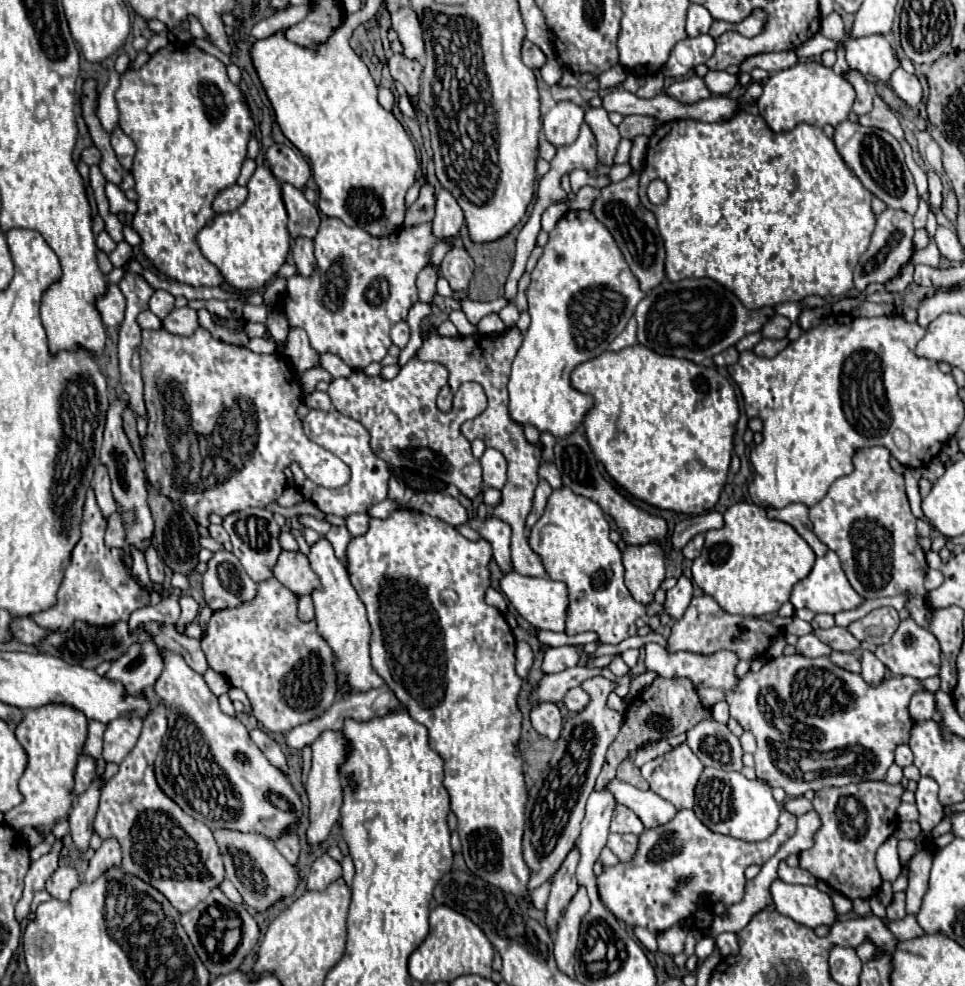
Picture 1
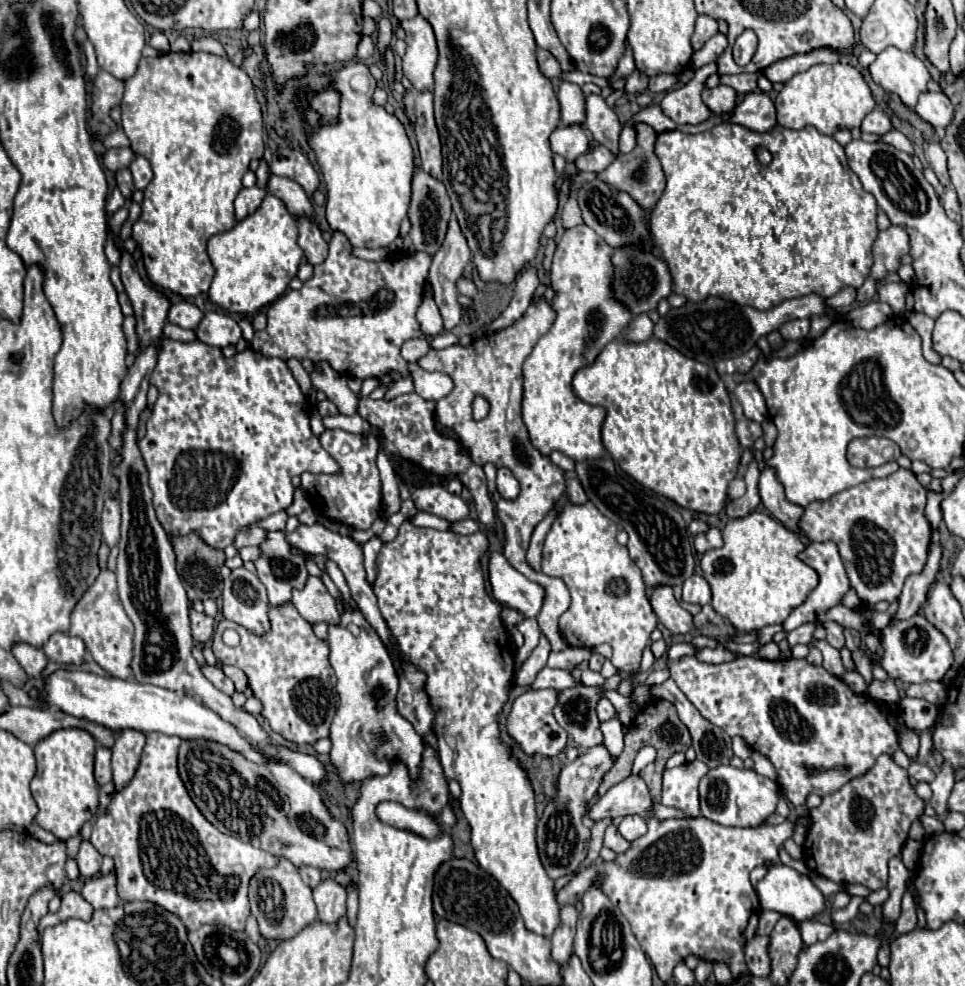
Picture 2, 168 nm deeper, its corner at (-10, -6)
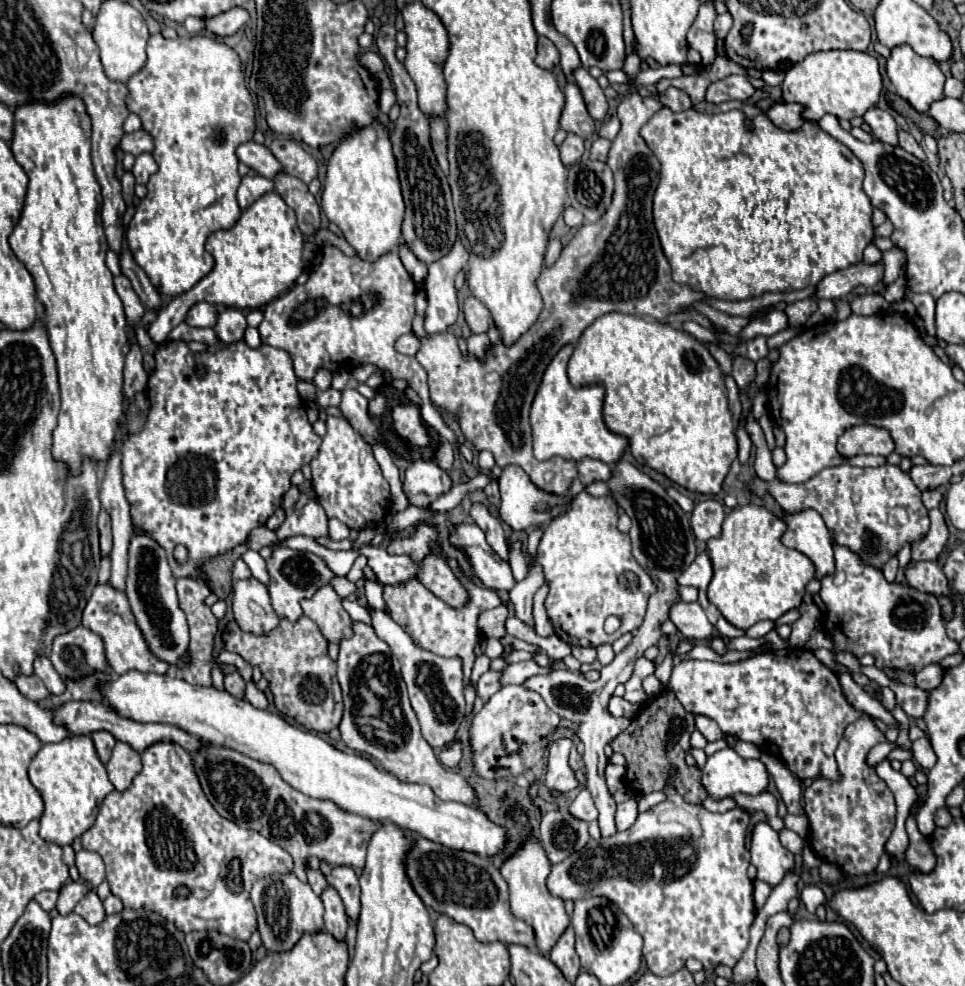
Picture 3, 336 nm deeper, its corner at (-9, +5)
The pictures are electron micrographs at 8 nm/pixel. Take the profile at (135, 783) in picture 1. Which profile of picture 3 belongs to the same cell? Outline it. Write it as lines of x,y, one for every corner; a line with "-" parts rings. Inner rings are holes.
155,742
151,744
149,748
143,750
141,754
141,760
143,760
143,768
141,772
133,778
131,786
123,792
119,790
113,790
105,796
105,800
101,802
99,806
99,812
95,816
95,822
93,826
81,836
83,840
83,848
87,850
93,850
97,852
105,866
107,866
107,882
111,886
111,894
119,896
123,906
127,908
147,908
147,910
155,910
159,912
161,916
167,916
167,920
173,920
177,924
177,928
181,928
183,932
191,932
191,930
207,930
207,928
215,928
223,934
229,934
229,936
235,936
239,940
247,940
251,936
251,932
257,928
257,920
255,920
255,910
253,910
253,904
251,904
251,898
249,898
249,890
253,886
253,882
259,878
259,876
267,876
271,872
289,872
293,870
293,860
291,856
279,848
277,844
269,842
267,838
263,838
259,832
255,830
245,830
245,828
239,828
235,822
229,822
225,820
223,816
219,816
215,812
215,808
209,804
209,800
203,796
203,790
199,788
199,780
195,776
195,770
191,768
191,756
185,748
181,748
177,742

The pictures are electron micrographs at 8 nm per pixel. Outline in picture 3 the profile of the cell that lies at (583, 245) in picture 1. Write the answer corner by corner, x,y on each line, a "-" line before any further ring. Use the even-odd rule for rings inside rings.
565,344
553,356
553,360
543,372
539,390
535,394
531,406
535,458
537,460
549,460
553,456
571,460
593,458
603,460
605,464
613,464
627,448
627,440
607,430
603,422
603,396
605,396
603,386
587,386
587,388
571,386
567,378
567,360
573,354
573,350
575,350
573,344

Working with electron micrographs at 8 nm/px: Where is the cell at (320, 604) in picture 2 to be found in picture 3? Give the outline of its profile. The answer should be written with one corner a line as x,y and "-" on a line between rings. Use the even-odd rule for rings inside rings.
321,586
311,598
301,600
303,614
309,616
329,642
339,642
343,636
351,636
351,618
341,606
341,598
333,586

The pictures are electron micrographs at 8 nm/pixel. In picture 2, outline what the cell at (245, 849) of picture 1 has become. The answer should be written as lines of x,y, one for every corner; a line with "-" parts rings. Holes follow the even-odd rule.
280,857
280,863
276,867
264,869
252,877
248,897
252,905
252,915
256,917
264,939
276,939
276,941
292,939
306,925
318,921
318,911
312,899
312,889
300,879
298,869
284,857

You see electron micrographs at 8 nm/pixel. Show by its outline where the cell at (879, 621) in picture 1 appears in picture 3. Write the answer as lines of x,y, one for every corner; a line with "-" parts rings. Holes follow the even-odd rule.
933,508
929,512
931,518
931,528
927,532
927,536
921,542
915,542
911,546
911,562
917,564
921,560
937,560
937,556
943,552
949,532
947,532
947,524
945,518
941,514
939,508

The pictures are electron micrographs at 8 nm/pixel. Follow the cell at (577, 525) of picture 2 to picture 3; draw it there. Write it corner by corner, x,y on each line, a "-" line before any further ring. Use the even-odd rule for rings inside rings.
581,492
571,502
571,508
553,518
543,530
537,562
543,566
549,584
549,596
545,600
549,620
557,636
567,644
599,646
613,642
643,622
647,598
655,586
633,558
629,536
617,530
617,504
609,496
595,498
-
607,616
621,618
621,628
615,634
603,630

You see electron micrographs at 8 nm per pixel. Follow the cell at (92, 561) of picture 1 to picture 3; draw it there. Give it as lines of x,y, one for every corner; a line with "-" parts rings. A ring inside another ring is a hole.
109,582
97,584
93,588
93,594
83,610
81,624
93,630
97,636
101,636
105,644
105,656
113,672
123,674
129,670
139,670
139,672
163,674
169,670
169,664
155,660
155,656
147,652
147,644
143,644
143,636
139,636
139,628
135,628
135,620
131,620
131,608
127,608
127,598
123,596
121,590
113,588

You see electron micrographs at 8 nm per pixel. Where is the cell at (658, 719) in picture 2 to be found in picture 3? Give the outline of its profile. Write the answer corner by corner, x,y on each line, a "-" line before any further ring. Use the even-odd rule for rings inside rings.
663,690
659,696
655,696
645,706
641,706
637,716
631,720
631,726
627,728
627,732
623,732
611,744
613,752
621,752
627,758
627,788
633,790
633,792
649,794
649,792
655,792
655,790
663,790
667,784
673,784
673,788
683,796
685,802
701,804
707,798
707,790
701,786
701,772
691,770
685,764
685,754
689,750
689,736
693,734
693,730
695,730
693,714
683,708
683,704
677,700
677,696
671,690
-
671,766
677,770
677,774
673,778
669,778

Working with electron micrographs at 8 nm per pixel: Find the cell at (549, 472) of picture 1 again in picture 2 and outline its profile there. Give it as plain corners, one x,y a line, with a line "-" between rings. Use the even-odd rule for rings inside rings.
576,478
567,479
566,493
573,504
582,505
588,501
584,489

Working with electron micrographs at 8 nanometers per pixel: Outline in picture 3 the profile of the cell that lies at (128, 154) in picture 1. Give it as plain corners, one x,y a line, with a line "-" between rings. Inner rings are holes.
143,152
135,158
135,166
133,166
133,176
137,180
137,184
147,184
149,176
157,172
157,164
153,160
153,156
149,152

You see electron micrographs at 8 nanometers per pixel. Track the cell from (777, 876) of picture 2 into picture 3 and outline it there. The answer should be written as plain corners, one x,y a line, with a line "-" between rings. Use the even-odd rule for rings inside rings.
757,824
751,836
751,862
757,866
757,880
777,886
785,874
795,870
795,856
779,842
777,832
769,824

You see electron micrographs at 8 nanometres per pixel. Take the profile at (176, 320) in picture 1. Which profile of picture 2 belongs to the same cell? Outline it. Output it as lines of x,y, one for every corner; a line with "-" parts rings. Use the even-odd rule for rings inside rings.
212,311
206,313
206,317
200,321
200,325
196,327
196,335
198,341
224,349
228,345
236,345
242,339
242,329
238,321
232,319
230,315

